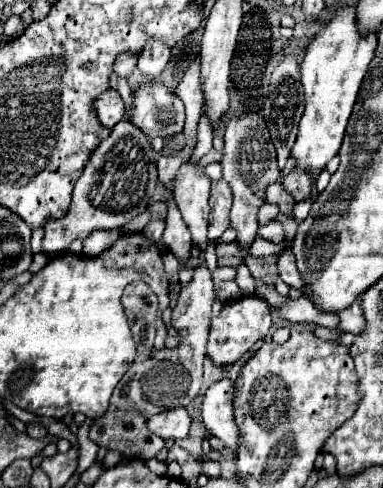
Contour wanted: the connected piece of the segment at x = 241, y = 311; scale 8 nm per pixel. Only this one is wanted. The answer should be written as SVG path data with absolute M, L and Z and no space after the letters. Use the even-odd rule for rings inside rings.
M242 296L238 300L226 302L222 308L222 314L212 320L210 336L208 336L208 356L214 360L214 364L232 364L236 362L244 352L248 352L254 342L264 338L270 330L270 310L268 304L258 296Z

